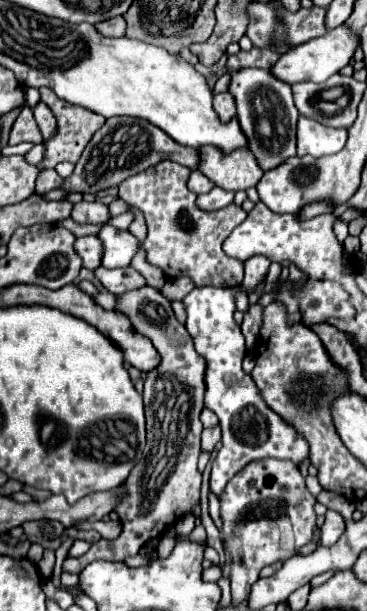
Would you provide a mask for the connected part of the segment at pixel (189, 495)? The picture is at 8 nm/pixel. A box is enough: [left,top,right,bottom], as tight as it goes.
[64,286,204,574]

